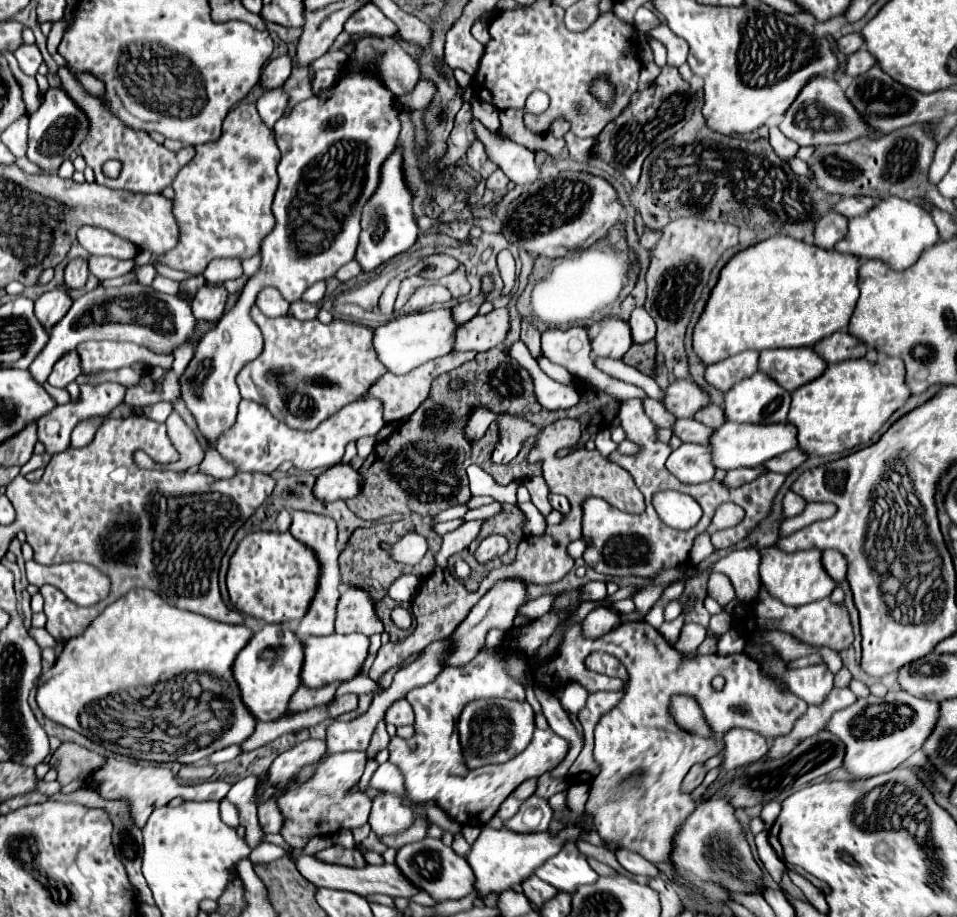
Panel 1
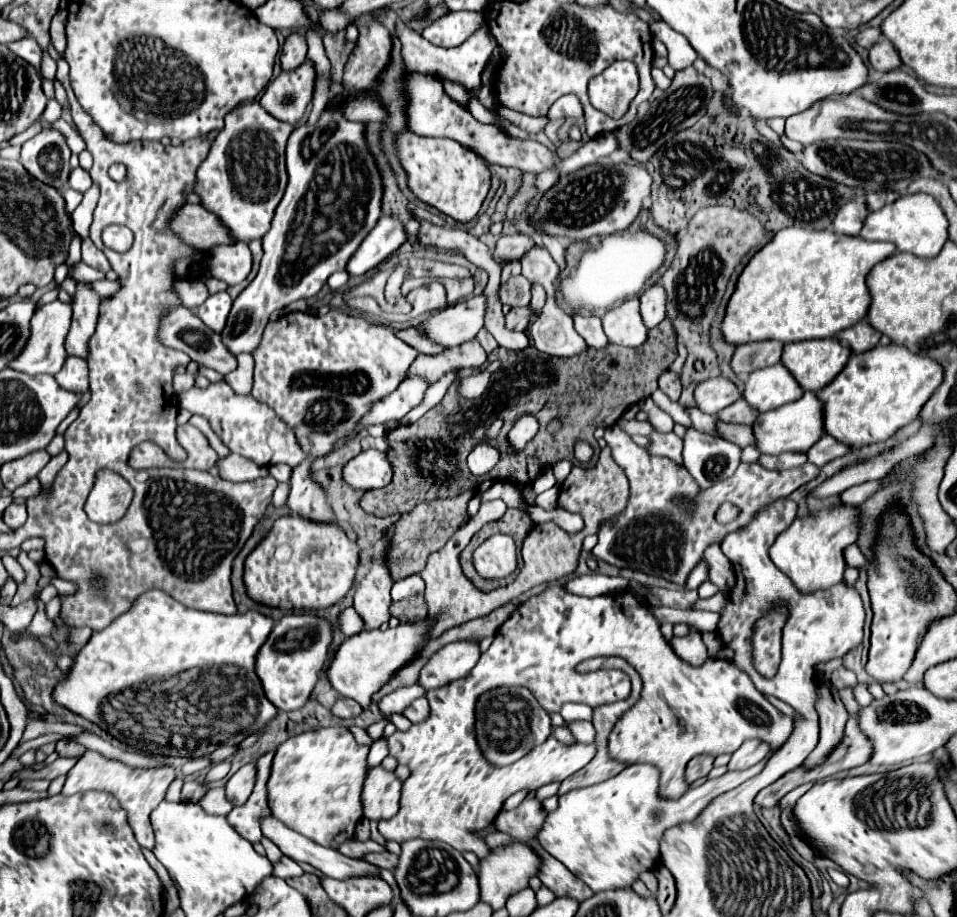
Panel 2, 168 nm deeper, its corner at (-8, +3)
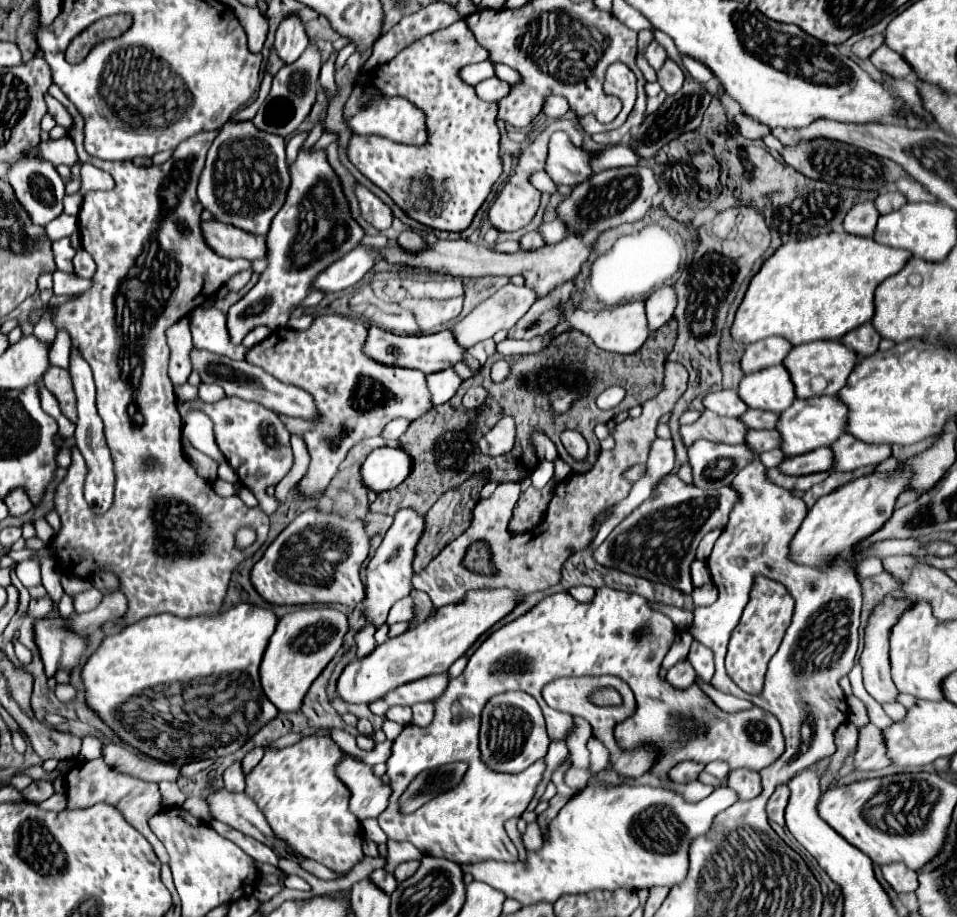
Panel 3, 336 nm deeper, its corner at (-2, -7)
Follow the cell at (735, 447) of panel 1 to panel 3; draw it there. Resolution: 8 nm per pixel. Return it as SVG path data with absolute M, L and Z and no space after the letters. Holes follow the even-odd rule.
M836 395L832 397L810 397L810 399L794 399L792 407L788 407L784 413L780 413L776 431L780 433L780 451L784 457L794 457L802 453L810 453L818 447L828 447L838 439L838 435L846 433L846 407L838 401Z

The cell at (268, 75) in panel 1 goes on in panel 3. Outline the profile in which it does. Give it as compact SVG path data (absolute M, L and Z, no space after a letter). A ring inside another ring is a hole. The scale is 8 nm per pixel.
M290 15L280 23L280 27L276 31L274 51L278 53L278 57L284 63L294 63L302 55L302 51L308 47L308 41L310 39L308 39L300 19Z

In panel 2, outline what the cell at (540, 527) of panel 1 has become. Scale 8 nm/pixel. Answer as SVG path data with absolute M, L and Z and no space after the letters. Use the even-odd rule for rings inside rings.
M546 469L540 477L536 477L536 481L534 481L534 491L536 491L536 495L538 495L538 493L542 493L544 489L550 489L550 487L554 487L554 485L556 485L556 477L554 477L552 469Z

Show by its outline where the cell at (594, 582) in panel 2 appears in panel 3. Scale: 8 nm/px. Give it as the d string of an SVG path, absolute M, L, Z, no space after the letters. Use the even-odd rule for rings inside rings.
M572 587L570 591L568 591L576 601L580 601L580 603L588 603L588 601L592 601L592 597L594 597L594 589L592 587Z

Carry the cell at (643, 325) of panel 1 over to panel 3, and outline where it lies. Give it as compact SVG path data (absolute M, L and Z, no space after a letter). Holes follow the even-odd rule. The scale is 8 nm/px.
M660 287L652 295L648 295L644 303L646 303L648 329L654 333L672 317L674 303L676 303L674 289L672 287Z

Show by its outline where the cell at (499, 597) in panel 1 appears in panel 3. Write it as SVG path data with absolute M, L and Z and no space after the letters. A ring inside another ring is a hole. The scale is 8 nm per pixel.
M438 673L438 675L428 675L416 681L410 681L406 685L400 685L398 689L390 691L384 699L370 703L370 709L374 715L384 717L384 713L392 707L392 705L414 705L414 703L422 703L422 701L436 701L444 689L448 687L448 673Z

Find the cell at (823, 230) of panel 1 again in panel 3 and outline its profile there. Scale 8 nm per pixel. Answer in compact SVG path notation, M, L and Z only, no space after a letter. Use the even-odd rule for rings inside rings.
M864 201L854 205L848 215L844 217L844 231L850 235L862 235L862 237L870 237L874 233L876 221L878 221L878 211L874 207L872 201Z

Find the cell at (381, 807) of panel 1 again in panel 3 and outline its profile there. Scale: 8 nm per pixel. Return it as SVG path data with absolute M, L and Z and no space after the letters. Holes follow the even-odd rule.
M346 755L336 767L336 773L352 793L350 813L354 813L358 821L378 817L388 807L392 789L372 773L372 767Z

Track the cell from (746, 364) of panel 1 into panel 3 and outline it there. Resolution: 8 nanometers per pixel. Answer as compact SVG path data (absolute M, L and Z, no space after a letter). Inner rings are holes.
M764 339L758 343L746 345L744 357L742 357L744 375L762 371L772 365L780 365L790 349L792 347L790 343L786 343L786 339Z

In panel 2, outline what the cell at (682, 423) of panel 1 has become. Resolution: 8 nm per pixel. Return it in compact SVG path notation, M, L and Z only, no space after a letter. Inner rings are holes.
M718 421L716 423L720 435L732 443L736 443L738 447L748 447L752 445L754 437L752 437L752 425L734 425L734 423L724 423L724 421Z

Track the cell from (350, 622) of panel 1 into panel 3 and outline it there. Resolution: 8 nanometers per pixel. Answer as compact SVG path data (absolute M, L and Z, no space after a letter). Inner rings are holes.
M402 509L396 513L392 527L386 531L382 543L378 545L374 557L366 567L366 597L362 601L362 615L374 627L382 627L386 623L388 609L402 597L412 591L412 557L414 543L418 543L420 533L424 531L424 517L416 515L410 509Z

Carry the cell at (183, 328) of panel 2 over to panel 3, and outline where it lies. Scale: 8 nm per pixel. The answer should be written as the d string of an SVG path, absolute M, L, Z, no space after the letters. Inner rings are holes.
M194 347L190 351L190 363L192 363L192 369L198 371L202 383L220 385L220 387L224 387L226 395L236 395L240 399L260 403L260 405L264 405L268 409L274 409L278 413L292 415L292 417L304 417L304 419L316 417L314 401L306 391L302 391L302 389L298 389L294 385L280 383L272 375L266 375L262 369L258 369L258 367L246 363L246 361L234 361L234 359L228 359L226 355L218 355L218 353L202 351L202 349Z

